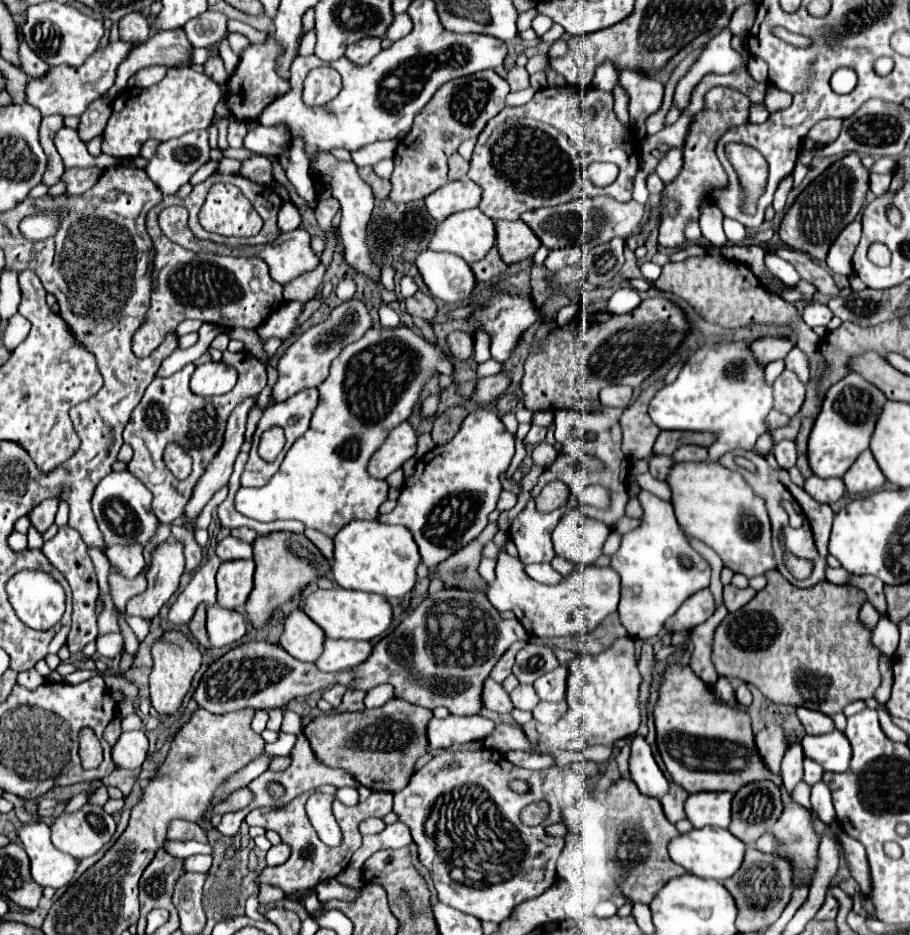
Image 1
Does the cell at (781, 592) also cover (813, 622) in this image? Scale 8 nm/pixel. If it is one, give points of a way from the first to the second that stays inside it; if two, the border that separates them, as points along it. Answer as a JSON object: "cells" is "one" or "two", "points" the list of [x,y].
{"cells":"one","points":[[800,604]]}

